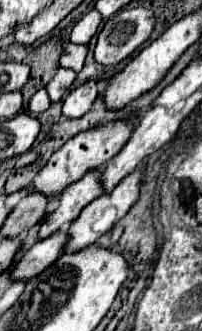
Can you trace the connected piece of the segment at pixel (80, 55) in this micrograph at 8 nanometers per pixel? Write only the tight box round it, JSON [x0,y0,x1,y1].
[60,43,88,73]

